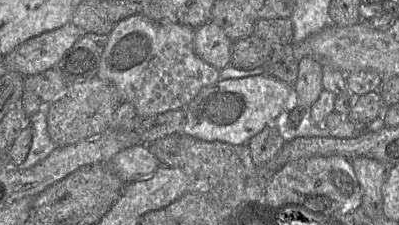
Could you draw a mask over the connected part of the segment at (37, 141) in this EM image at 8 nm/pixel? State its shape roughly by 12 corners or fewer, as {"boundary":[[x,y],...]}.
{"boundary":[[46,106],[29,117],[32,143],[22,170],[56,148],[48,131]]}

